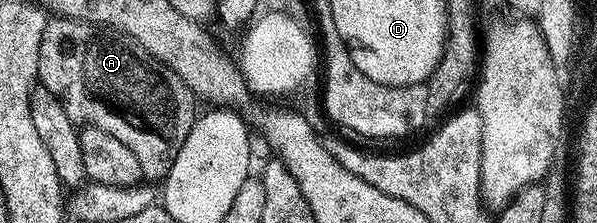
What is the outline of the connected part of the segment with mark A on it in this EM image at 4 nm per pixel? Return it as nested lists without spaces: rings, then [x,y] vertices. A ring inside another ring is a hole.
[[[55,16],[48,21],[41,36],[38,81],[59,98],[69,120],[76,127],[100,129],[114,139],[121,140],[137,156],[143,178],[151,184],[162,183],[167,177],[197,117],[197,99],[189,87],[171,69],[149,56],[145,48],[122,34],[108,32],[86,22],[75,22],[71,18]]]

